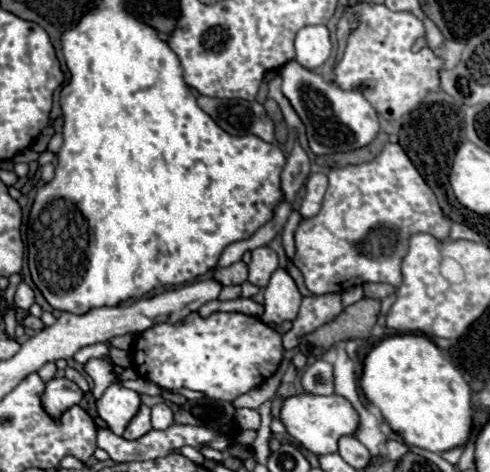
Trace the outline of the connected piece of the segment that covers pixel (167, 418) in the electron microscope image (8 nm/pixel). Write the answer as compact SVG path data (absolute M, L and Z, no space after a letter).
M166 403L152 407L152 427L154 429L168 429L172 423L174 423L174 415Z

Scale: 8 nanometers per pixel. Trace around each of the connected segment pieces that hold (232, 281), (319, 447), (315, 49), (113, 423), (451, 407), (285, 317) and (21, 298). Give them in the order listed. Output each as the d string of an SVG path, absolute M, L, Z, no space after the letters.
M238 261L230 267L216 267L212 277L222 285L240 285L248 279L248 267L244 261Z
M298 393L292 397L286 397L282 401L282 409L278 419L284 423L286 431L308 451L316 455L324 453L334 453L336 451L336 441L342 435L354 435L358 417L356 411L352 409L350 401L340 397L340 395L312 395L312 393Z
M326 25L302 27L296 35L296 61L306 69L320 67L332 53L330 33Z
M120 383L110 385L104 395L96 401L98 415L110 425L116 435L122 435L128 421L138 413L140 395L132 389L126 389Z
M406 333L406 335L392 335L378 341L362 361L360 387L366 399L380 409L390 429L412 447L442 453L452 447L464 445L470 437L470 429L472 429L470 387L464 381L462 371L450 361L446 361L438 351L438 347L426 335Z
M278 267L272 273L270 283L266 285L266 291L264 291L262 321L276 323L276 325L282 325L284 321L294 321L300 301L302 301L302 295L300 295L294 279L290 277L290 273L284 267Z
M20 283L14 303L16 303L18 307L22 307L22 309L30 309L30 305L34 303L34 291L32 291L26 283Z

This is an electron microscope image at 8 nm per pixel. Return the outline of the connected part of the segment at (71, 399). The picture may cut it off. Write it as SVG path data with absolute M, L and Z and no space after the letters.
M54 377L46 383L46 391L42 395L44 409L50 417L60 417L60 413L76 403L80 403L84 393L80 393L78 385L68 381L66 377Z

